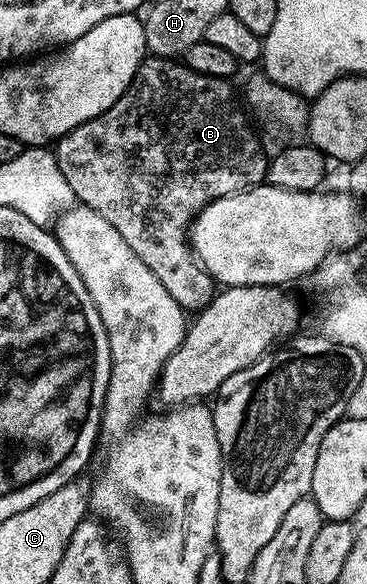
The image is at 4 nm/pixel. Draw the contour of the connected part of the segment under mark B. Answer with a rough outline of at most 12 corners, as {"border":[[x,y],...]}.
{"border":[[144,56],[53,149],[185,311],[209,203],[264,184],[230,80]]}

